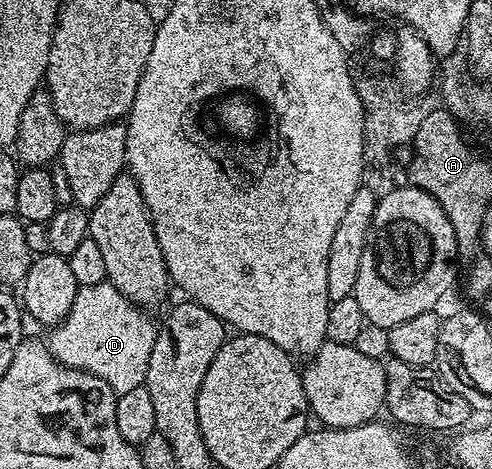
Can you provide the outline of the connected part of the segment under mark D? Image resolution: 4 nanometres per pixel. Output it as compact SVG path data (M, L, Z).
M108 281L78 287L75 305L71 305L71 311L67 313L65 320L48 332L47 346L50 353L65 367L95 373L95 377L107 381L107 385L111 385L113 391L122 395L127 393L127 389L142 386L145 381L147 361L151 361L151 349L155 345L159 330L158 324L156 322L153 324L153 319L148 313L150 314L148 310L142 309L133 300L128 299Z

